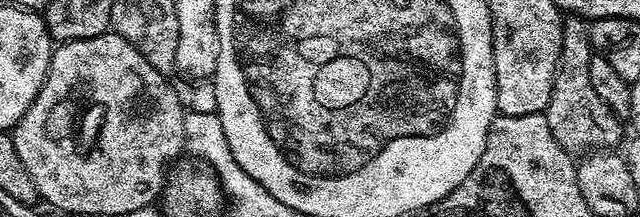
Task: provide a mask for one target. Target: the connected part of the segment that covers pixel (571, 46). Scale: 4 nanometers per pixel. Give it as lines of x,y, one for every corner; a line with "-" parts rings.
570,16
562,23
562,47
560,48
560,60
558,61
558,71
554,77
554,87
550,103
547,104
544,111
548,120
548,128
552,128
552,136
564,147
571,152
602,152
607,148
614,148
618,141
621,143
622,126
620,119
611,112
608,104
596,96
596,88
592,88
592,79
588,77
588,64
592,47
590,45
590,27
587,19
581,16

